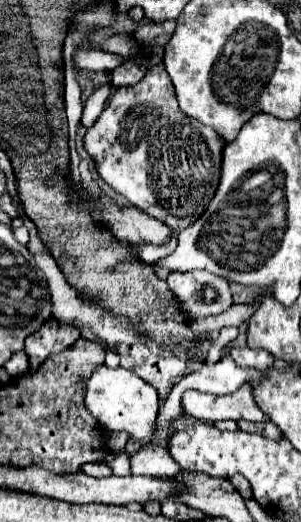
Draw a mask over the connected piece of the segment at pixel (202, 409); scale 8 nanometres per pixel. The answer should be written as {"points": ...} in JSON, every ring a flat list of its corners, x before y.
{"points":[[247,384,235,390,233,394,225,394,225,396,187,390,185,396,181,398,181,404,189,416,205,422,217,422,217,420,267,422,267,416,255,404]]}

